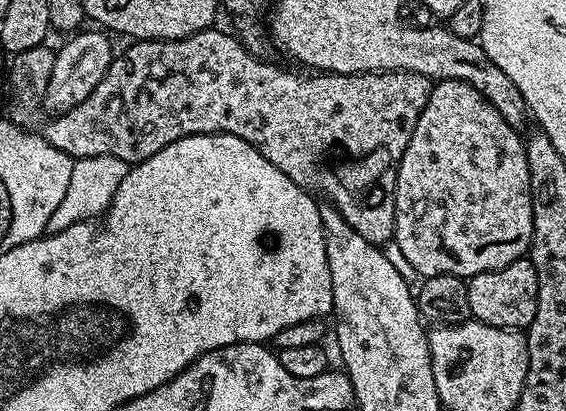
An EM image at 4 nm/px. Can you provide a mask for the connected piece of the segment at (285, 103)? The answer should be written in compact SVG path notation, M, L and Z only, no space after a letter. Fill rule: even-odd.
M208 29L201 33L193 33L184 39L140 39L127 45L131 47L125 48L120 55L118 52L112 58L105 77L101 77L101 85L97 85L97 89L93 89L93 93L89 93L89 97L85 97L85 101L81 101L81 105L77 105L68 111L58 112L54 117L51 117L51 120L47 123L47 128L42 128L43 138L49 141L49 145L69 153L74 160L108 155L109 157L117 157L129 165L134 165L153 157L153 153L161 153L161 149L165 149L165 145L169 145L173 141L181 141L190 135L241 137L241 141L249 141L249 145L253 145L253 149L257 149L257 153L261 153L261 157L265 157L265 161L277 165L277 169L281 169L281 173L285 173L285 177L289 177L289 181L293 181L298 187L312 193L324 191L331 198L328 200L341 213L341 217L345 217L345 221L349 221L349 225L353 229L357 229L357 233L361 233L361 237L365 237L365 241L376 245L386 245L392 242L395 237L397 169L401 157L413 137L413 129L417 129L417 117L421 117L421 113L431 96L432 80L426 79L421 73L413 73L412 71L370 71L360 75L315 73L312 74L313 77L310 79L307 75L294 75L293 72L286 71L285 68L278 67L275 63L266 63L265 60L258 59L260 56L248 51L234 34L231 34L232 36L226 35L223 31L215 30Z

